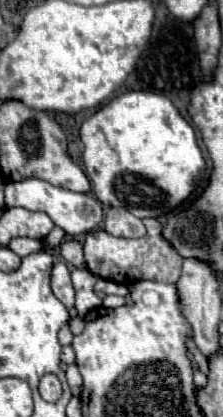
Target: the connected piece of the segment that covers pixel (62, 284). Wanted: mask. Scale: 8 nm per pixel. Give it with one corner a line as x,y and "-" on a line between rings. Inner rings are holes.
62,261
54,263
54,267
52,267
50,287
52,287
52,293
54,293
68,309
74,307
74,287
72,287
72,281
70,281
70,271
68,271
68,267
66,267

